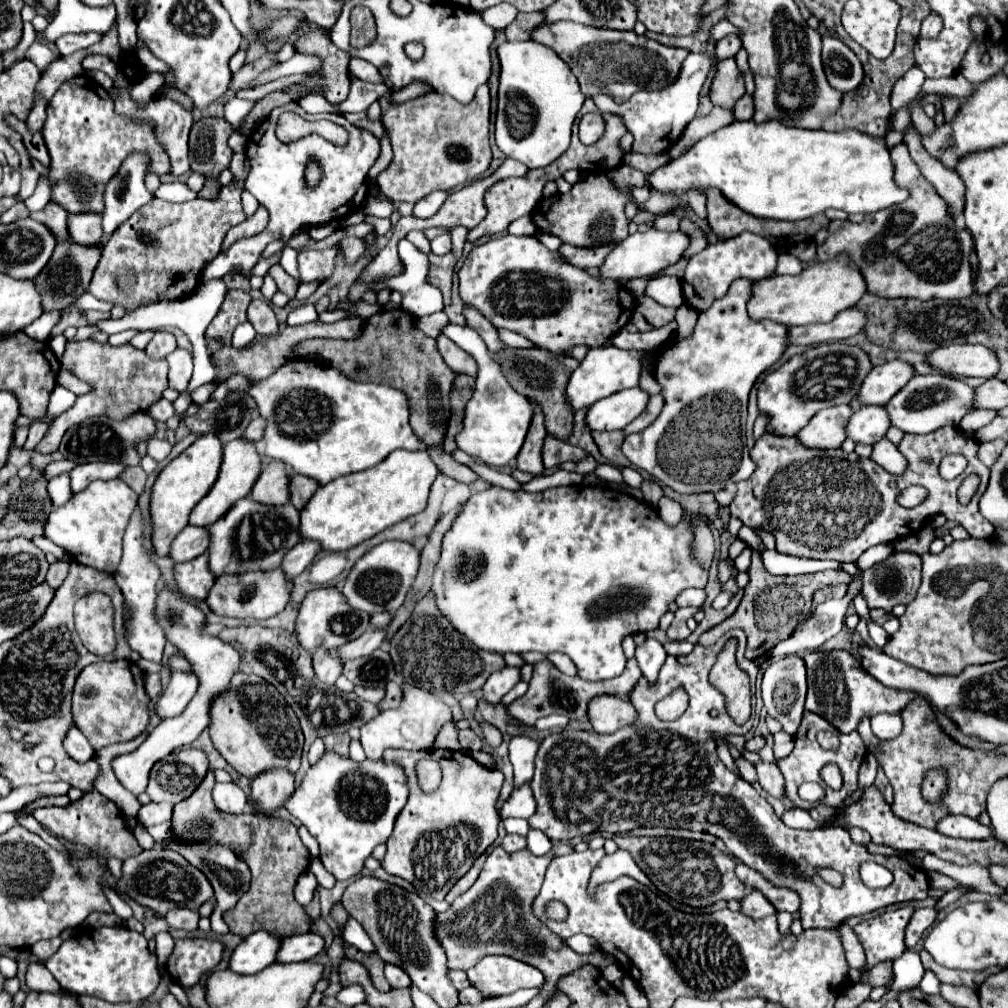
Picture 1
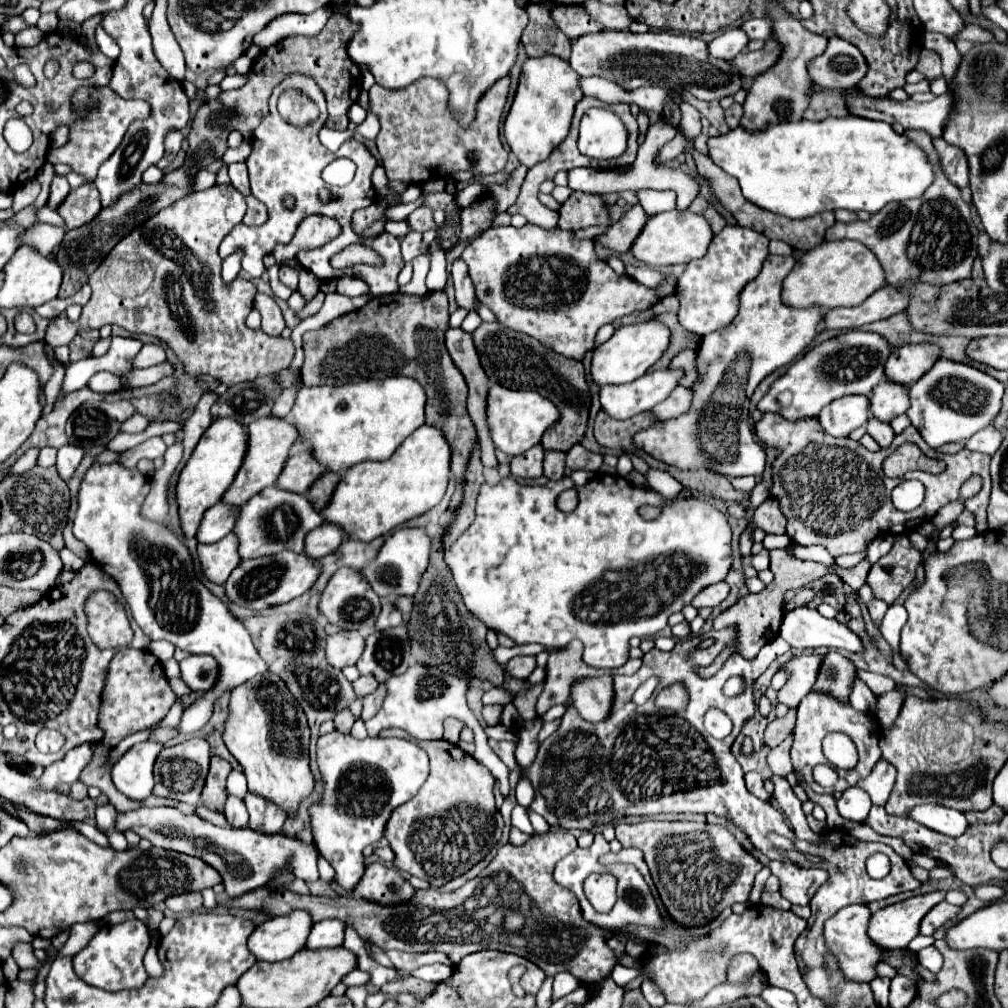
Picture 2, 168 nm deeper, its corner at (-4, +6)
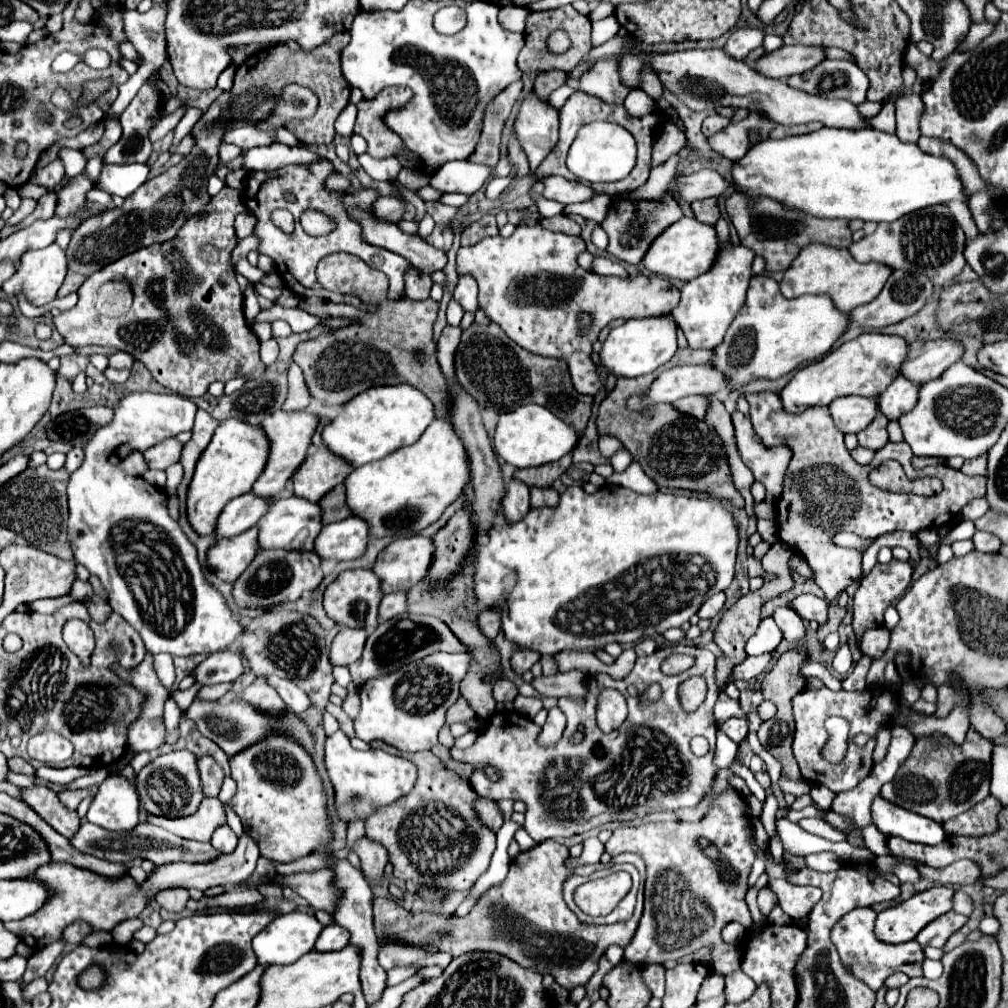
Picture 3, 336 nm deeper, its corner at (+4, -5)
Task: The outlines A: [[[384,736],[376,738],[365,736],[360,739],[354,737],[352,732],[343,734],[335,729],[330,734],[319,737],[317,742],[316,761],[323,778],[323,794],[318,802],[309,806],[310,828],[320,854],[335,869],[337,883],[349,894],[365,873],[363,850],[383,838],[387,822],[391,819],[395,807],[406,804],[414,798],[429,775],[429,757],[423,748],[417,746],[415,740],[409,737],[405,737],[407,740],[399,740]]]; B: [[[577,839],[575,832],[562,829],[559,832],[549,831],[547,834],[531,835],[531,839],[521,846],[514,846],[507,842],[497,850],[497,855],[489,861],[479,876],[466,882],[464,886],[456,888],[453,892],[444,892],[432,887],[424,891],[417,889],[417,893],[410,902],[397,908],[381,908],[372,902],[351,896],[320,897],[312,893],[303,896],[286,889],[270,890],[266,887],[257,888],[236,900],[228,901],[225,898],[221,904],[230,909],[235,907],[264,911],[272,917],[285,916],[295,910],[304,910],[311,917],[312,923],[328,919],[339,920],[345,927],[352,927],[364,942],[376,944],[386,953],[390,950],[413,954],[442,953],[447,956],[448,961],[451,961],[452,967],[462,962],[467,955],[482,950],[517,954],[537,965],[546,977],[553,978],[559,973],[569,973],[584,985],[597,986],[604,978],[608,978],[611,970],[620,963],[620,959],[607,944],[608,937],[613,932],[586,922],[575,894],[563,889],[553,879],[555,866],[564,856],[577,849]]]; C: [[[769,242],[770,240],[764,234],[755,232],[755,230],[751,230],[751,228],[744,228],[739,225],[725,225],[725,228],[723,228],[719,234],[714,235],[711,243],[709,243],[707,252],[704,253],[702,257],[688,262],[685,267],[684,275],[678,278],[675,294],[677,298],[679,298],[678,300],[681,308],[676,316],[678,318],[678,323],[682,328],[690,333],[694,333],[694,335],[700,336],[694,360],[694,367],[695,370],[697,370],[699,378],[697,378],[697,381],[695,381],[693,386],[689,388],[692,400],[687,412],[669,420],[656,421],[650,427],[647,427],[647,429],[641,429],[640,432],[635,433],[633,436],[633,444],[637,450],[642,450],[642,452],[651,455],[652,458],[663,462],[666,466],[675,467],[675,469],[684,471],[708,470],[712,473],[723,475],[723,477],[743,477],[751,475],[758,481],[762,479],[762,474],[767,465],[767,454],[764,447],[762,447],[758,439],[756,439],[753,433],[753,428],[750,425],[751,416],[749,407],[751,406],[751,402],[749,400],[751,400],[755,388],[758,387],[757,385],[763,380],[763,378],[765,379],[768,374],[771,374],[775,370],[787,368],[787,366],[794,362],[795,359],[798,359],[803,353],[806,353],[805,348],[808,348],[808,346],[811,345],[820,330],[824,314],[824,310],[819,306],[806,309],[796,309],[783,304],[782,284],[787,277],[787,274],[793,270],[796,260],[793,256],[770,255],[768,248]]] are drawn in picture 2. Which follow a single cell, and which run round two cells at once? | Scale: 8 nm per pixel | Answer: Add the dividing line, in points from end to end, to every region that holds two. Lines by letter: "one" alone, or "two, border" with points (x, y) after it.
A: one
B: one
C: two, border (770, 255), (762, 263), (760, 272), (739, 291), (737, 311), (730, 321), (700, 337)

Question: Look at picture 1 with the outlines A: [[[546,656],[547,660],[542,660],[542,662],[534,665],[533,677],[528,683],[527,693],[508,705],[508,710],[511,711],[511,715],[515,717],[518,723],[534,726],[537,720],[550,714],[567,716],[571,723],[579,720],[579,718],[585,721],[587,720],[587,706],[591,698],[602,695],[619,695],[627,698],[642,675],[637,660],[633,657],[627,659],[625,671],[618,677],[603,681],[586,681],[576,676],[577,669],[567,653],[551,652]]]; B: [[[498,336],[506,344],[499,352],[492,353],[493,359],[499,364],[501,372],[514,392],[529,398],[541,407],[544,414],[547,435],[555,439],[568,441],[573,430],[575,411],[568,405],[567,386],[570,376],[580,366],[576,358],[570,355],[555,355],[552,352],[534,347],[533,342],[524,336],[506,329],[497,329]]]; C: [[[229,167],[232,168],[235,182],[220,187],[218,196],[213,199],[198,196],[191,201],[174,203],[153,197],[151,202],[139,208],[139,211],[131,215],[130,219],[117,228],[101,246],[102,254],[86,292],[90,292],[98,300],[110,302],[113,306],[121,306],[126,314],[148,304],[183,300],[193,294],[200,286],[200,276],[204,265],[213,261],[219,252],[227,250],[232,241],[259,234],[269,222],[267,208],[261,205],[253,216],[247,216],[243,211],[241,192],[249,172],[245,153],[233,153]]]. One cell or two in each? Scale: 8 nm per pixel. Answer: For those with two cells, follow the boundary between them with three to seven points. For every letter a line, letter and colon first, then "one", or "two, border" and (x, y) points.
A: two, border (547, 660), (564, 673), (575, 675)
B: two, border (506, 347), (520, 348), (533, 347)
C: two, border (248, 217), (234, 225), (225, 234), (221, 245), (222, 250)

